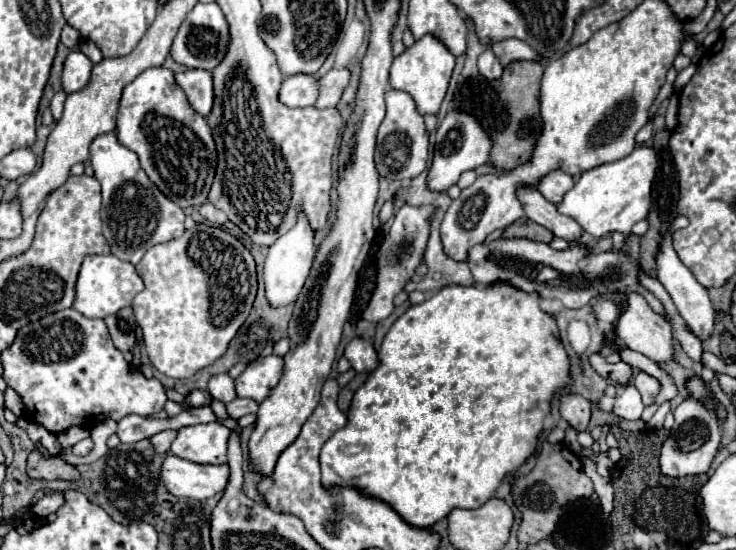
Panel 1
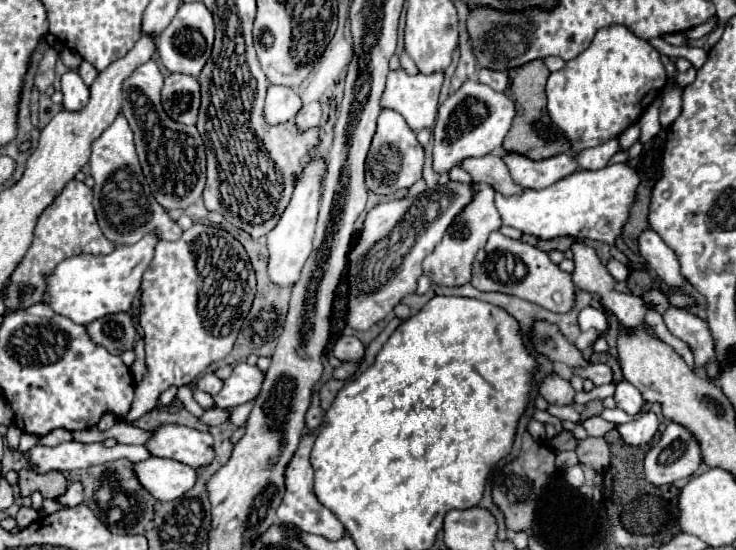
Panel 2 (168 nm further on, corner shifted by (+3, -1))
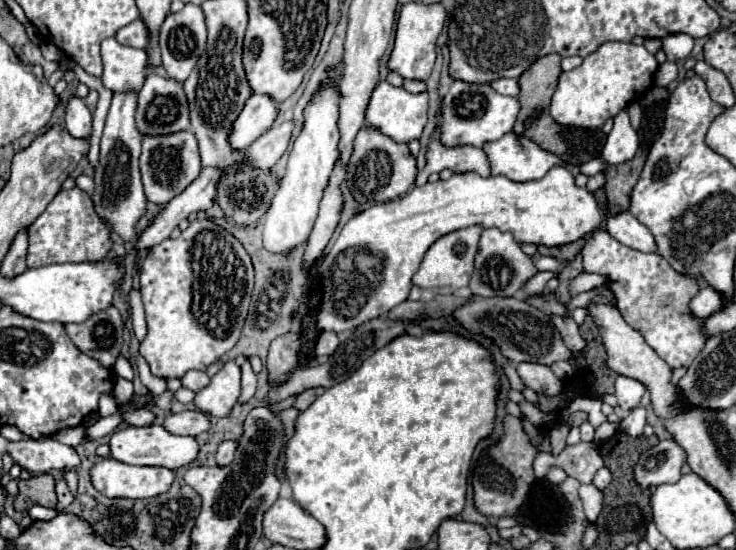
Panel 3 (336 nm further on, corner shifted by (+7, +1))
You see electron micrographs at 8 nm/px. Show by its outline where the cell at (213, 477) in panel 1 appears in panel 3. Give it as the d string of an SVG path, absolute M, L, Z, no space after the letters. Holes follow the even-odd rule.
M113 458L95 462L89 476L93 488L107 498L153 498L173 484L173 472L167 468L129 466Z

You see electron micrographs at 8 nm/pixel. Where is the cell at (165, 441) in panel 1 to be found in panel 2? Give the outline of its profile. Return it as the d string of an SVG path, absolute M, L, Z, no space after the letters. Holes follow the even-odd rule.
M63 442L55 448L49 446L33 446L29 450L29 460L35 464L35 470L49 472L49 470L79 470L89 468L95 464L103 464L109 460L126 458L131 462L143 462L151 456L151 452L144 445L125 445L117 443L113 447L103 446L101 442Z

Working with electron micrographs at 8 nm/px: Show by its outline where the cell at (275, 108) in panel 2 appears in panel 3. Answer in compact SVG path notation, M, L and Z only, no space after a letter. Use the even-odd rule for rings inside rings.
M251 96L231 126L229 146L233 150L245 150L273 126L277 110L279 106L269 96Z

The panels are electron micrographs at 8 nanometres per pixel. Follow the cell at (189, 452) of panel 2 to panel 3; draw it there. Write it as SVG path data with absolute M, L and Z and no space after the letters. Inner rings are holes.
M153 424L149 428L133 428L131 426L131 428L125 428L125 430L119 430L111 436L109 448L111 448L111 458L115 458L123 464L163 466L163 468L169 468L169 470L177 470L181 466L191 464L197 458L197 452L199 452L195 438L173 436L173 434L165 432L165 428L161 428L159 424Z

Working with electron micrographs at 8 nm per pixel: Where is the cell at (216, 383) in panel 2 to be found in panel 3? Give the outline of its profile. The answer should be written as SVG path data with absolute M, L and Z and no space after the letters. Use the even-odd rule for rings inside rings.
M189 370L181 376L181 386L193 392L199 392L201 388L205 388L205 384L209 384L209 376L201 370Z

